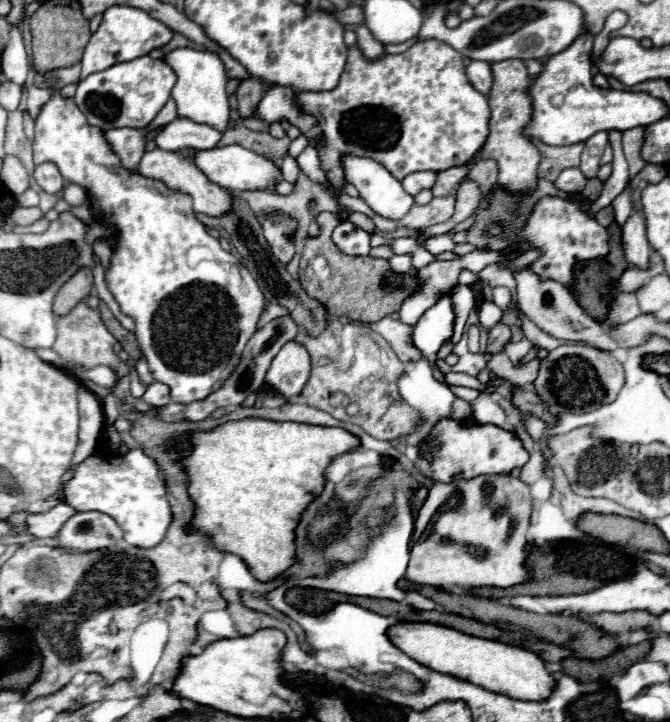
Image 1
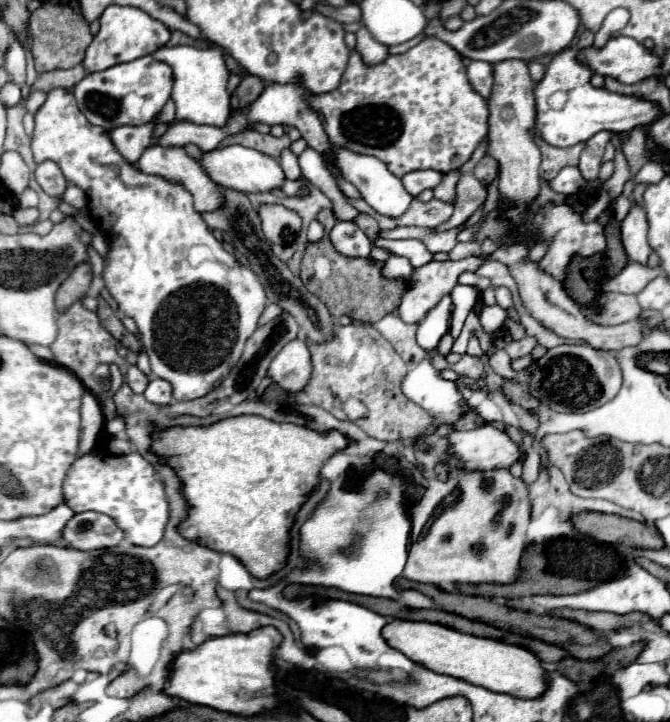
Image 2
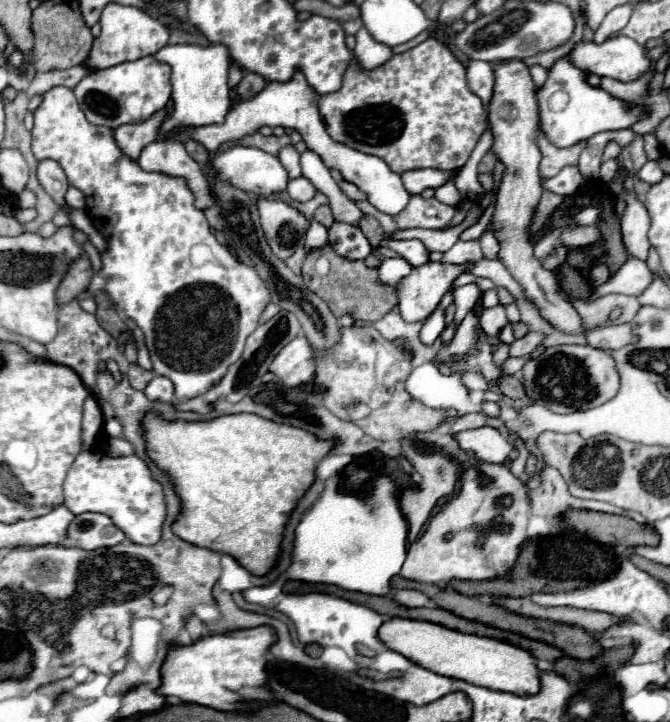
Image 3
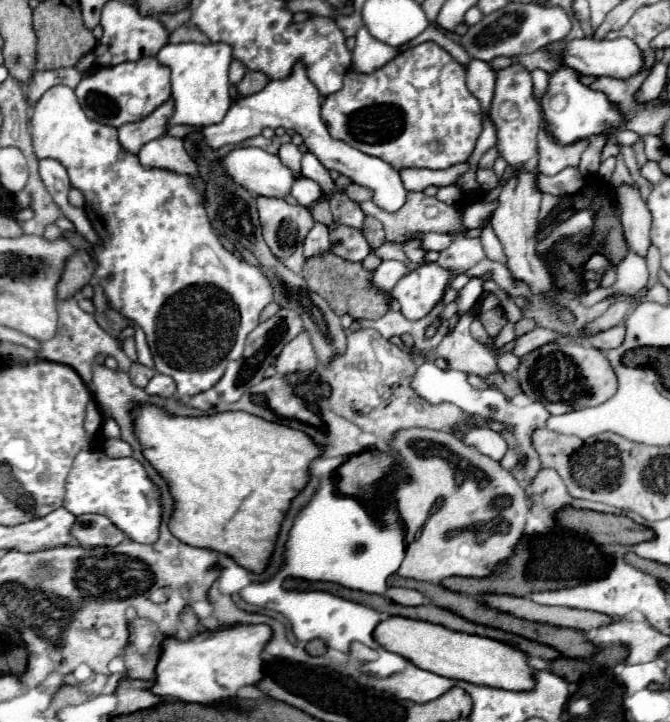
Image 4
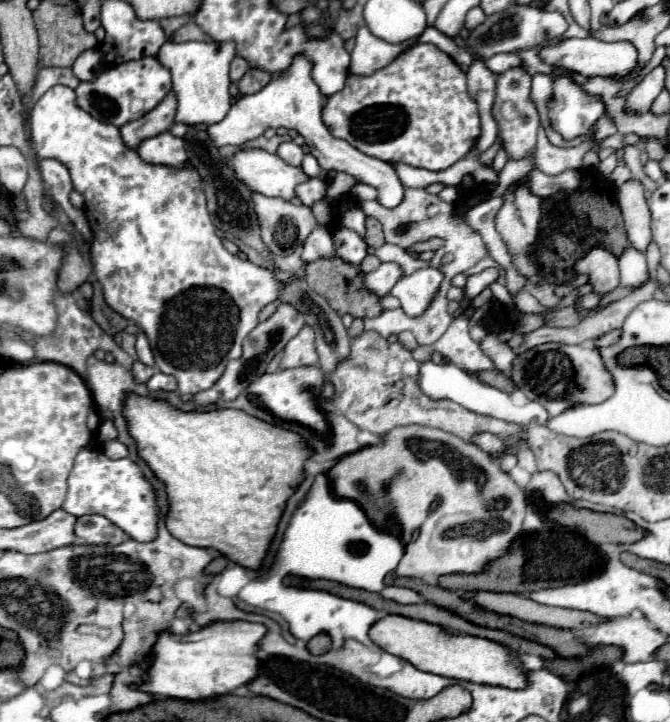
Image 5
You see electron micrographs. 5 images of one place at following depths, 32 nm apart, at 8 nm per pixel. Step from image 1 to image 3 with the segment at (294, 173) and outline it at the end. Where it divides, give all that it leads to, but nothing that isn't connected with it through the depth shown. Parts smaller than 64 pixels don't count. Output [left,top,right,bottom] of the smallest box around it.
[278,144,302,178]

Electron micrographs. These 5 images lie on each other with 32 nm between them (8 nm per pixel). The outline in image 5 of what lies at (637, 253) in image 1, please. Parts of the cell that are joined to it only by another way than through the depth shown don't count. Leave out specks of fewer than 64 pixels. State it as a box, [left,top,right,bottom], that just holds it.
[618,180,650,252]

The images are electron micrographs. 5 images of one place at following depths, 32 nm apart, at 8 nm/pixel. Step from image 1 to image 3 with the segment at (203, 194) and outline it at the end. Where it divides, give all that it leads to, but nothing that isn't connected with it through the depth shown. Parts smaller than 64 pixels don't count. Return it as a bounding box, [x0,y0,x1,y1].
[138,140,216,210]

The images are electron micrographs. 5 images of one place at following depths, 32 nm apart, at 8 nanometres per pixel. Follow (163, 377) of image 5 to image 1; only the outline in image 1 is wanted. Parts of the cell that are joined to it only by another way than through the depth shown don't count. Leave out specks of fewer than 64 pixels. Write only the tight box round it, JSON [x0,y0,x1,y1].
[142,382,170,408]

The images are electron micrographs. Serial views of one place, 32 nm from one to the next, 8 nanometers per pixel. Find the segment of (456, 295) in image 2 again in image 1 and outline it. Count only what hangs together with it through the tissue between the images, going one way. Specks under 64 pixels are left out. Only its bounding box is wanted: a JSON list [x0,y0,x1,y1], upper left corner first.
[452,286,476,344]

